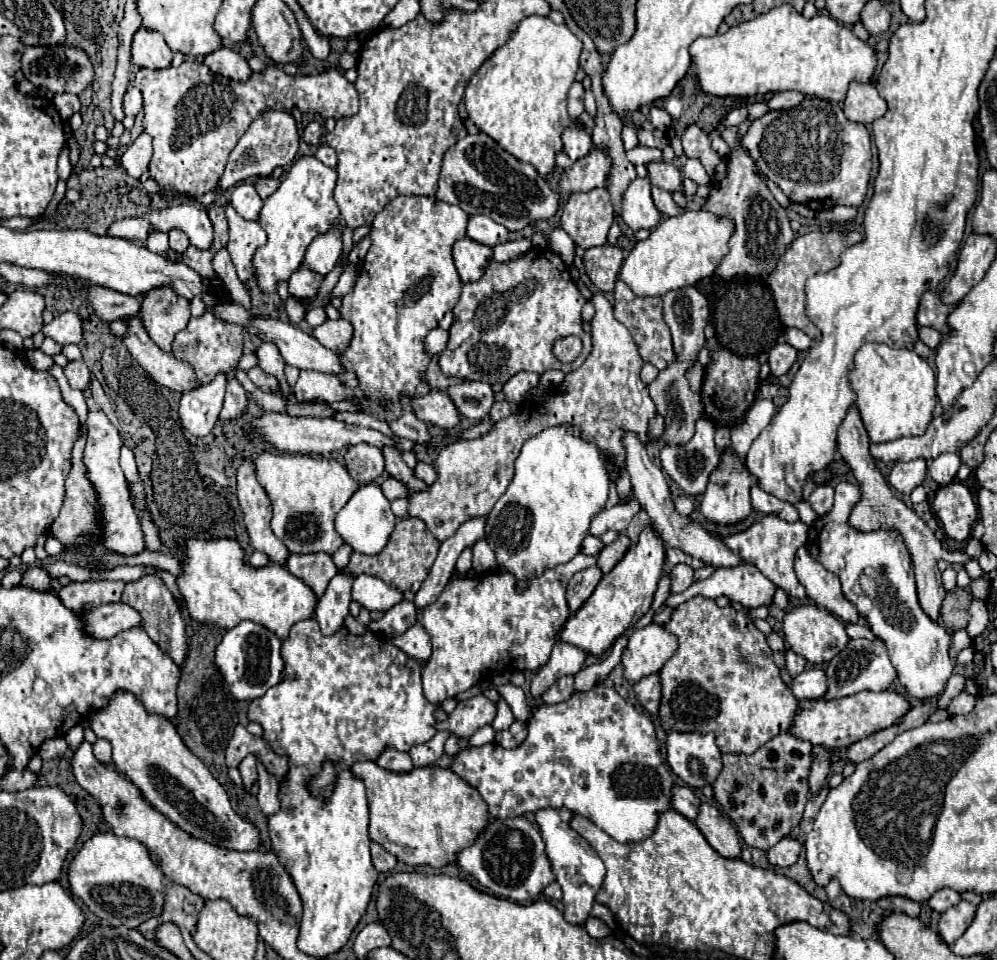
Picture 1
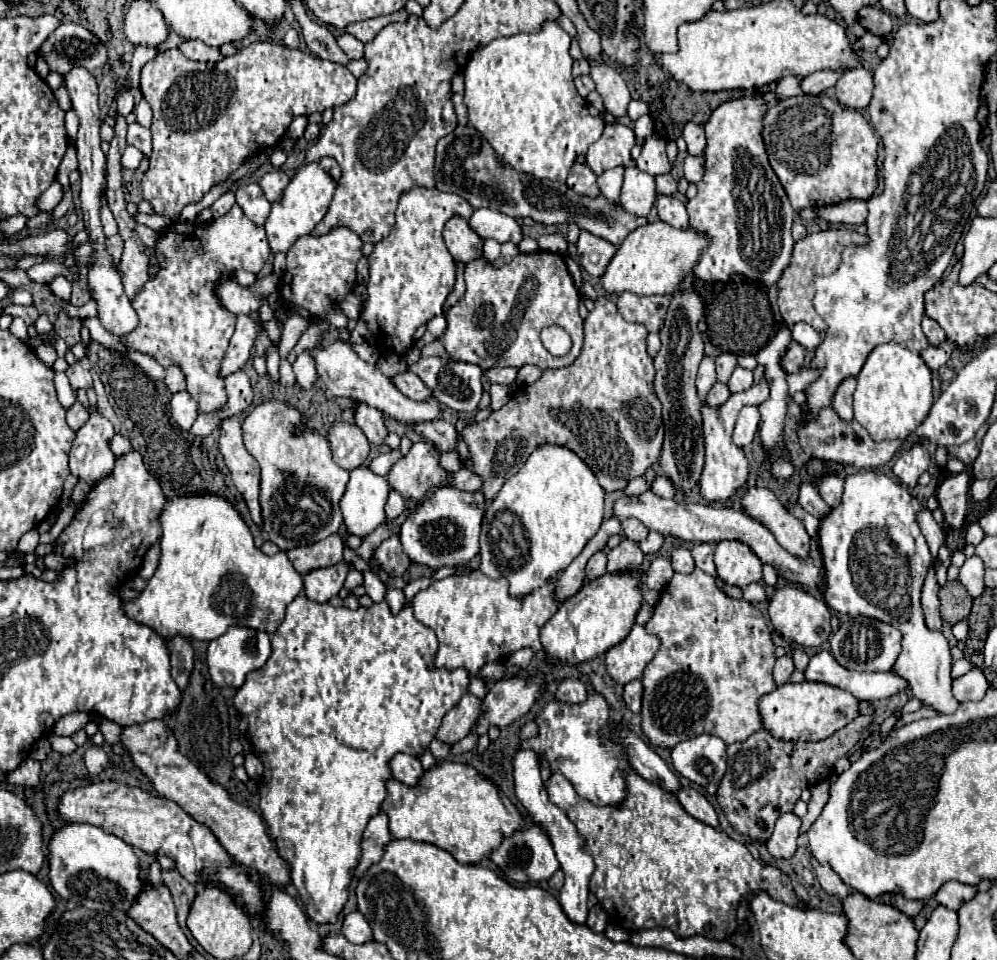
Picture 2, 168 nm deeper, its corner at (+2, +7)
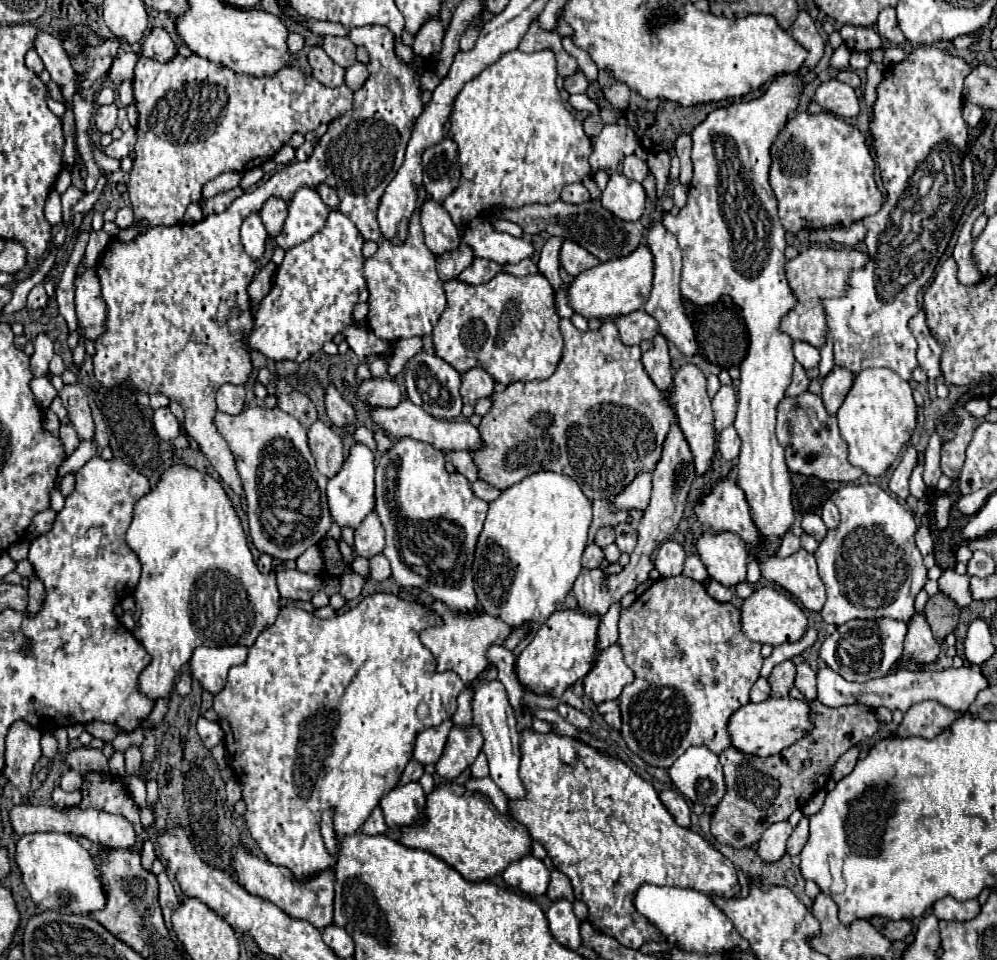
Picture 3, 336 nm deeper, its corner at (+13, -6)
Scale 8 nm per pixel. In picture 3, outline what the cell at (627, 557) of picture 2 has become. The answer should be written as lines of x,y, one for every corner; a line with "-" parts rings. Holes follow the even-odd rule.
613,604
599,622
597,646
595,646
597,650
605,650
617,642
617,622
619,622
619,604

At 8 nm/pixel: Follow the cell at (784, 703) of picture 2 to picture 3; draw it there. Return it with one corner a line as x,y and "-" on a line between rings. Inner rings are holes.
767,698
759,704
745,704
737,712
731,714
731,720
727,722
727,732
731,736
731,746
745,752
755,754
761,758
779,754
783,748
791,746
799,738
803,738
811,730
809,720
809,702
793,700
793,698

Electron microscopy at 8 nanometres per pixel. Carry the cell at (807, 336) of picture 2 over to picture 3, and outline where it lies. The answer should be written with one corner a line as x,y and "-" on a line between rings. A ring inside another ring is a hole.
795,342
795,344
793,344
793,352
795,352
795,360
797,360
805,370
819,366
819,360
821,360
821,358
819,358
819,348
815,348
815,346
807,344
807,342

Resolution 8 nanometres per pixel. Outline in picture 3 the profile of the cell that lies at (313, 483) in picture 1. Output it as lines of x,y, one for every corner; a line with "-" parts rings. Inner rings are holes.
253,406
237,416
217,412
213,424
235,456
235,466
247,500
249,534
255,548
281,560
297,560
331,528
325,496
327,478
315,468
305,428
277,406
273,410
-
275,516
279,518
277,528

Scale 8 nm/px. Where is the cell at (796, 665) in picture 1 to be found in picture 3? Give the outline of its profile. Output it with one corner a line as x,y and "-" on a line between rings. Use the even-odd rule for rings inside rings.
759,678
759,680
753,684
749,698
751,698
751,702
763,702
763,700
769,698
769,692
771,692
769,682
767,682
765,678

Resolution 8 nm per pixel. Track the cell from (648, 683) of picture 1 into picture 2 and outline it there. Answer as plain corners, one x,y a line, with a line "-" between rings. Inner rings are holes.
640,679
630,681
630,683
624,685
624,701
630,707
630,711
640,713
640,709
642,709
642,693
644,693
644,687
642,687

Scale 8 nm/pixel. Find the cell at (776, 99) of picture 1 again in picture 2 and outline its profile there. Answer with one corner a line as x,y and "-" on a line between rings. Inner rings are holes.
818,71
818,73
812,73
812,75
808,75
800,81
800,89
806,95
818,95
826,87
834,87
836,81
842,77
842,73
844,71

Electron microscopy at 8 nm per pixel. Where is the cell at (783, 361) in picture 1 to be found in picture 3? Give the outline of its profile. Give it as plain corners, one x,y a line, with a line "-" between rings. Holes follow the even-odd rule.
795,362
795,368
793,368
793,378
791,378
791,384
789,384
789,388
787,388
785,396
799,396
799,394
807,392
807,388
809,388
809,378
807,378
807,372
805,372
805,368
803,368
799,362

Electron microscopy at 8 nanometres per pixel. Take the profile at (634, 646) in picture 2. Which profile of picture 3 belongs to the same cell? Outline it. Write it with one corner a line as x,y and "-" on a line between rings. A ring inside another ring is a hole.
617,644
609,646
607,650
595,656
593,668
583,678
583,692
595,704
617,700
621,690
633,682
631,668
623,662
623,654

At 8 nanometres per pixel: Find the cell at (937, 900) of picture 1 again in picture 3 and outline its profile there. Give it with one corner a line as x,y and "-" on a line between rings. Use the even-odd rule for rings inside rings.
945,896
933,904
933,914
939,920
971,920
979,914
979,902
977,900
965,900
957,902
951,896

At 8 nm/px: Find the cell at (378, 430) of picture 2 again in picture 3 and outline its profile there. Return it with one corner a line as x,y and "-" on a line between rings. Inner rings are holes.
333,384
325,388
325,410
329,420
341,428
349,428
355,424
355,410
343,400
343,396

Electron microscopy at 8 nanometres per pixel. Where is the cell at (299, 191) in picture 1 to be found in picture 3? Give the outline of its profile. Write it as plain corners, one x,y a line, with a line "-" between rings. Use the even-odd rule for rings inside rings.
301,188
295,198
289,202
289,216
281,234
275,240
275,246
285,250
309,240
317,234
329,216
329,208
323,204
319,194
313,188

